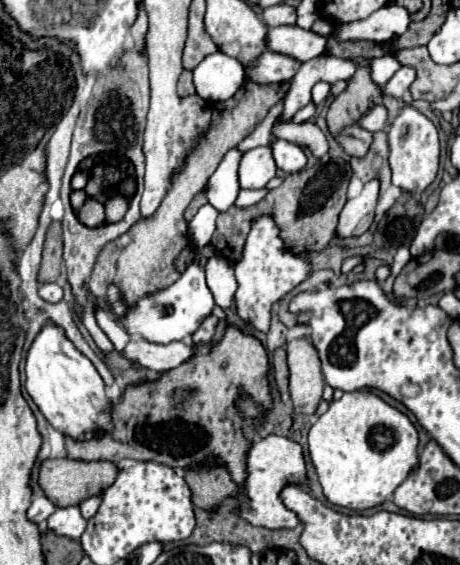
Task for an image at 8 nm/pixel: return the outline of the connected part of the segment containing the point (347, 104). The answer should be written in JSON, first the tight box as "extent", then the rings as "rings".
{"extent":[327,68,381,136],"rings":[[[359,68],[357,74],[349,80],[347,90],[333,100],[327,112],[329,132],[339,136],[343,128],[359,124],[359,116],[365,116],[373,106],[381,102],[381,98],[381,88],[369,78],[369,70]]]}

